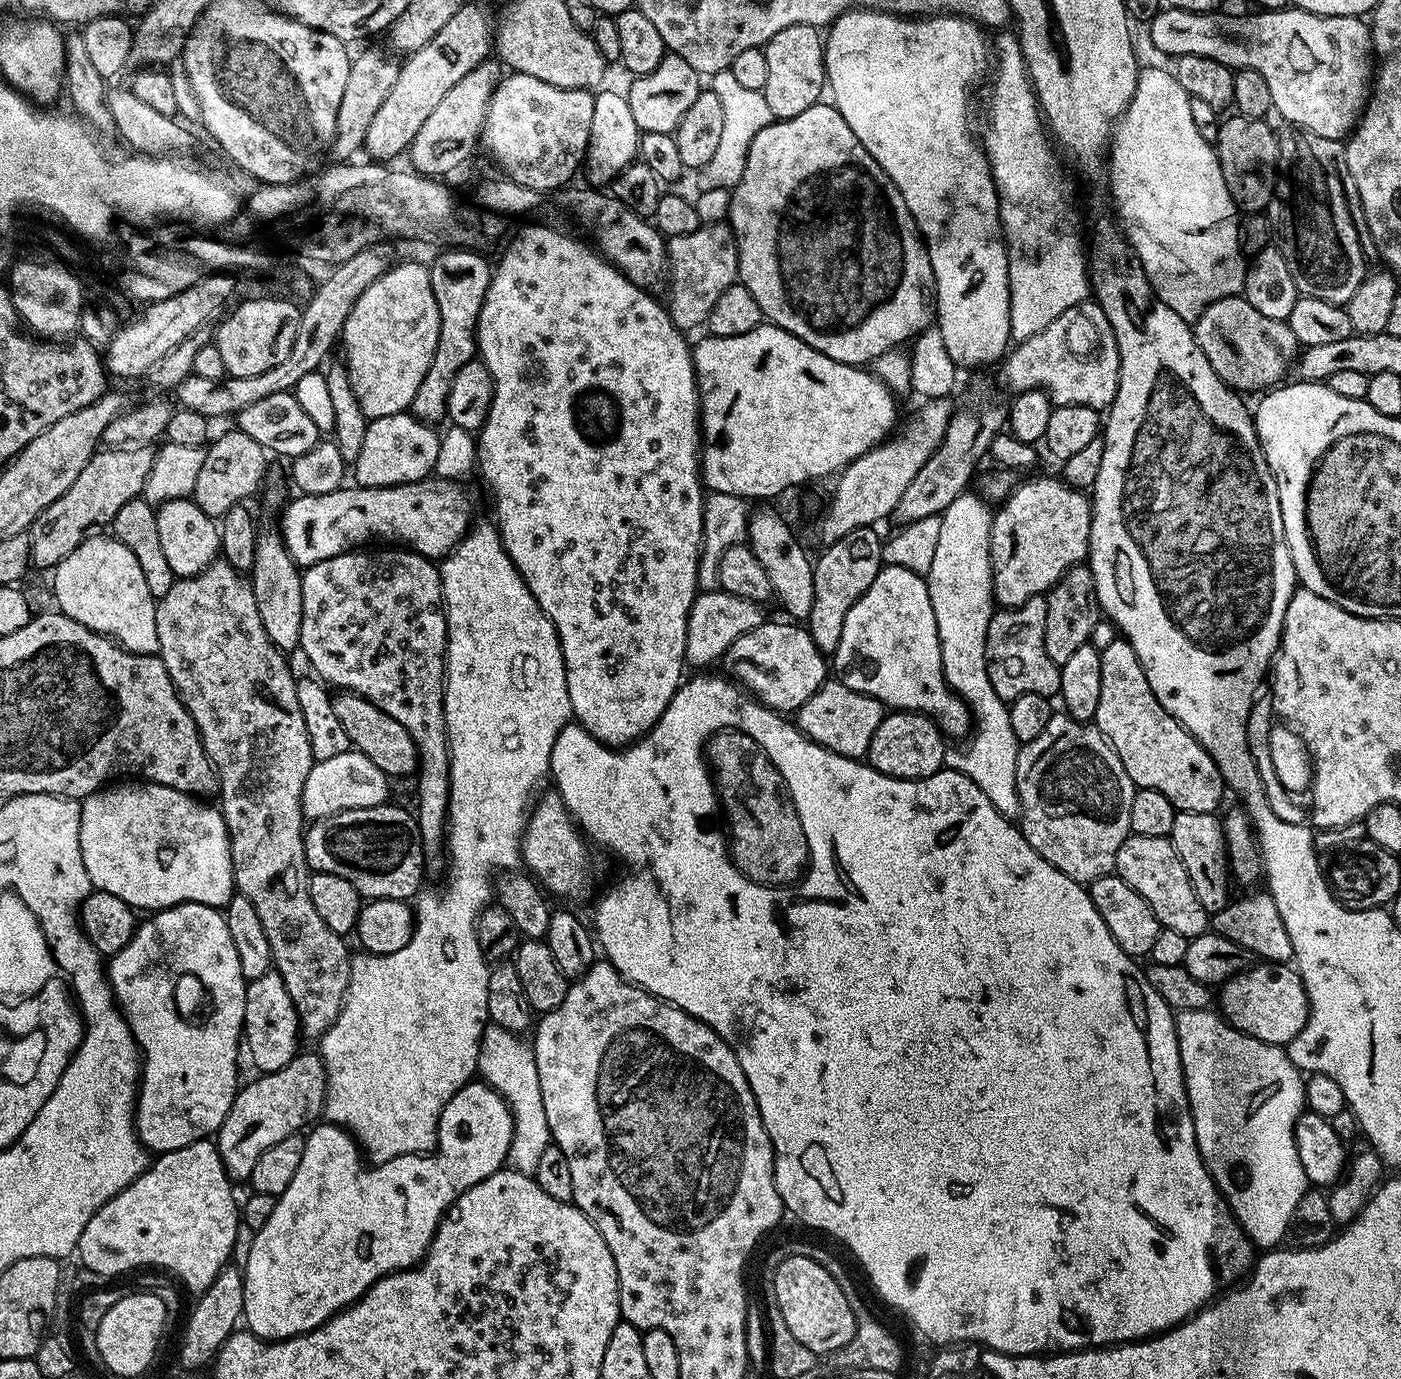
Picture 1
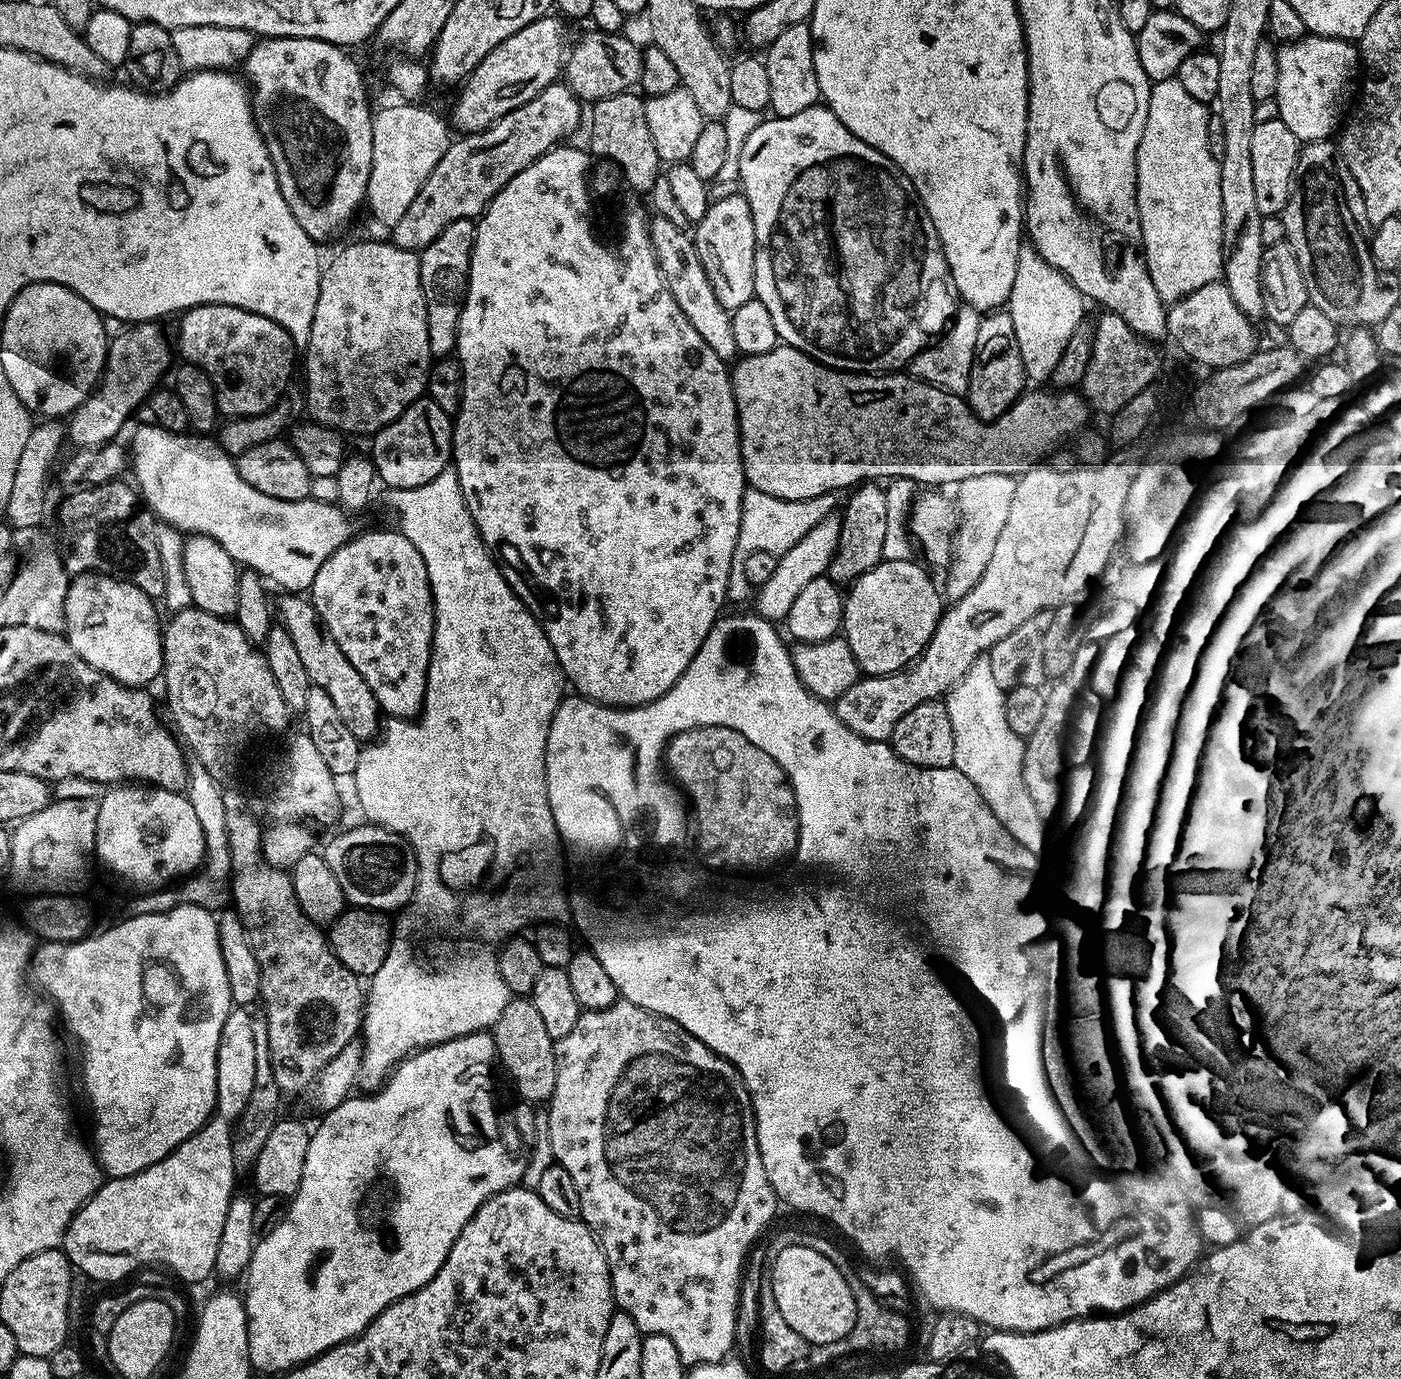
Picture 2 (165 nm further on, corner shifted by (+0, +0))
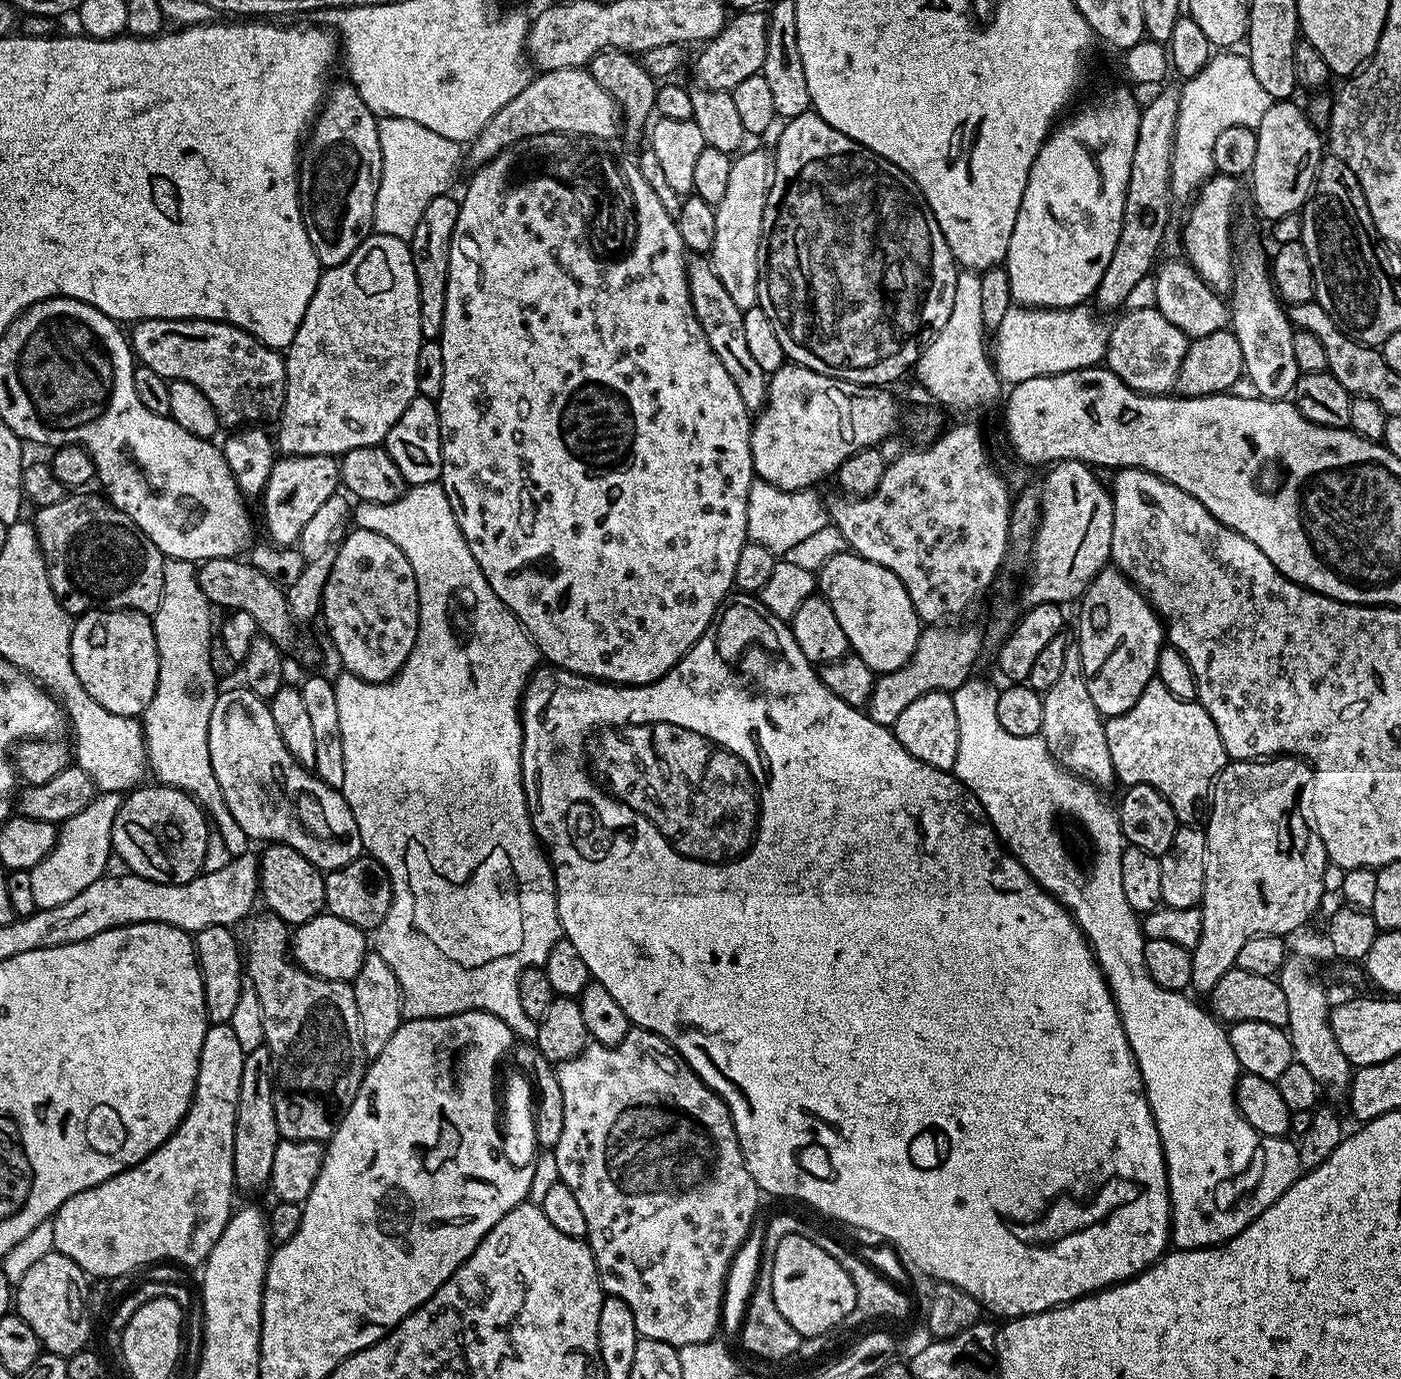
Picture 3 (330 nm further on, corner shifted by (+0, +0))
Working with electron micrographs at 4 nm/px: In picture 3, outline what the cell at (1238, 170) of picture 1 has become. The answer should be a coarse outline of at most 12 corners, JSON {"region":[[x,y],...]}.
{"region":[[1292,100],[1256,128],[1252,200],[1268,222],[1300,212],[1322,136]]}

